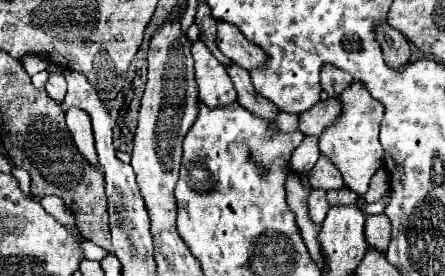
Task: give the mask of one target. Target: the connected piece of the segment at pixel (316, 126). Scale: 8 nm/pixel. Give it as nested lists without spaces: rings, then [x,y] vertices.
[[[327,98],[323,102],[317,102],[313,108],[309,108],[299,116],[299,130],[305,136],[321,136],[323,130],[327,130],[333,122],[337,122],[341,110],[343,106],[339,98]]]

